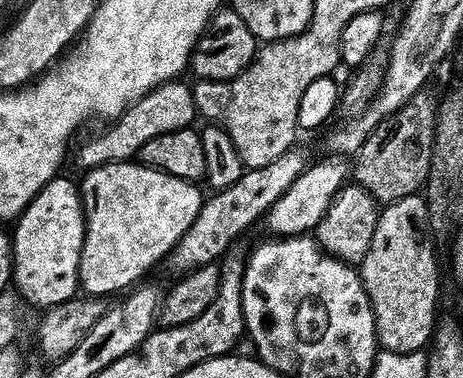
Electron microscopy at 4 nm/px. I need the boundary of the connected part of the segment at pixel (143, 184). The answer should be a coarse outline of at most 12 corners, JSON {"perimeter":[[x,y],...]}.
{"perimeter":[[142,163],[81,181],[92,298],[135,285],[205,204]]}

